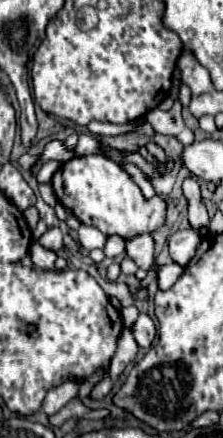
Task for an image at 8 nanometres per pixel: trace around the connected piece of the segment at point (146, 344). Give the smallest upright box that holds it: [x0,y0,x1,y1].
[133,313,155,349]

